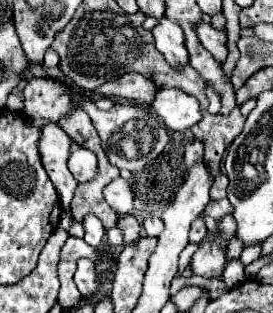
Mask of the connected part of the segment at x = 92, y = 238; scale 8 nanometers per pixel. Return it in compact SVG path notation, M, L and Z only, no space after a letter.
M87 216L85 222L83 222L83 226L85 226L85 238L83 238L83 240L95 248L97 260L103 262L107 256L103 254L103 248L101 248L103 236L105 236L105 228L103 228L101 220L97 220L95 216Z

